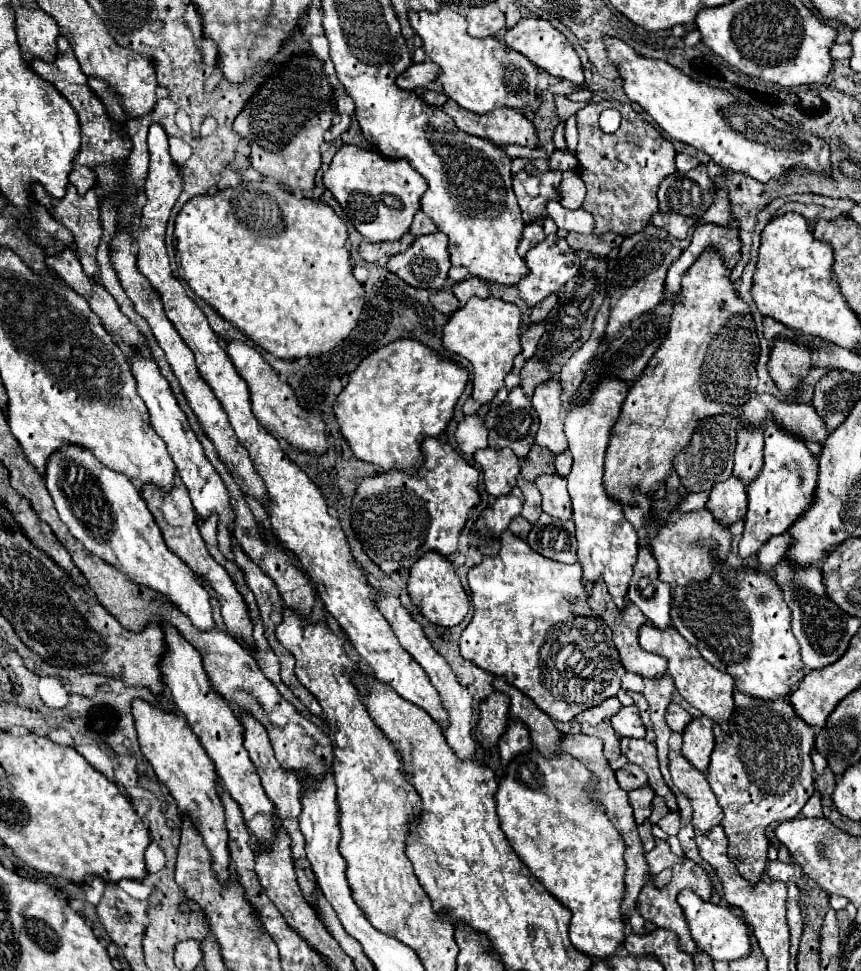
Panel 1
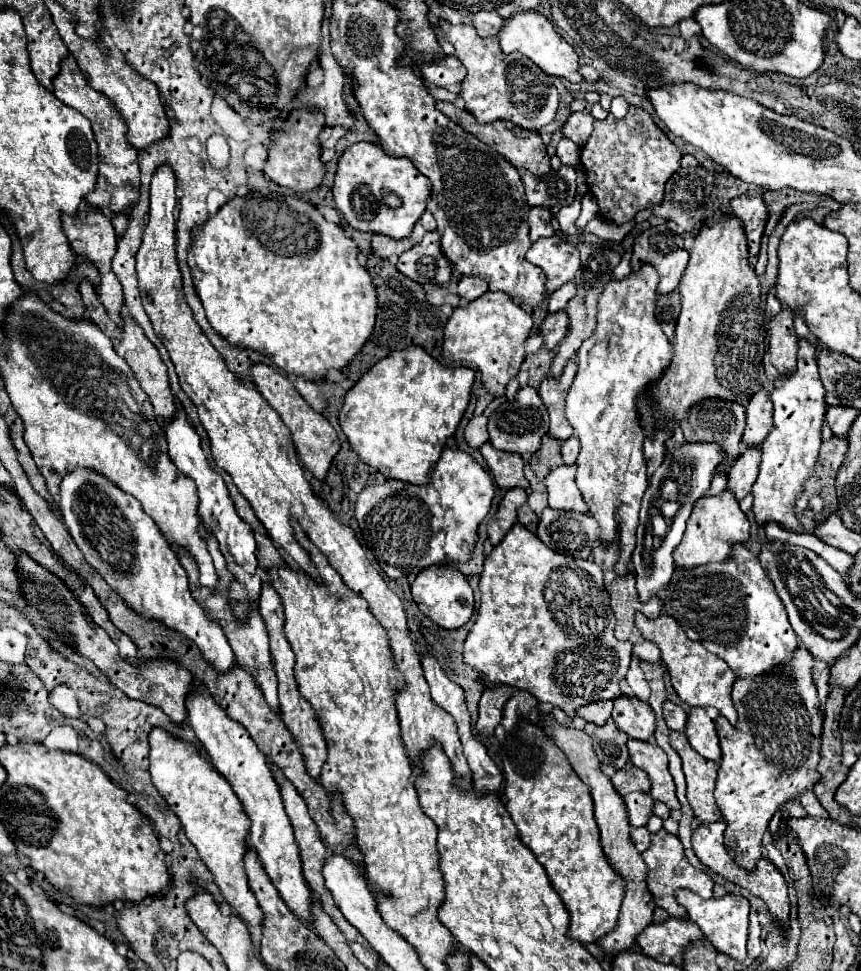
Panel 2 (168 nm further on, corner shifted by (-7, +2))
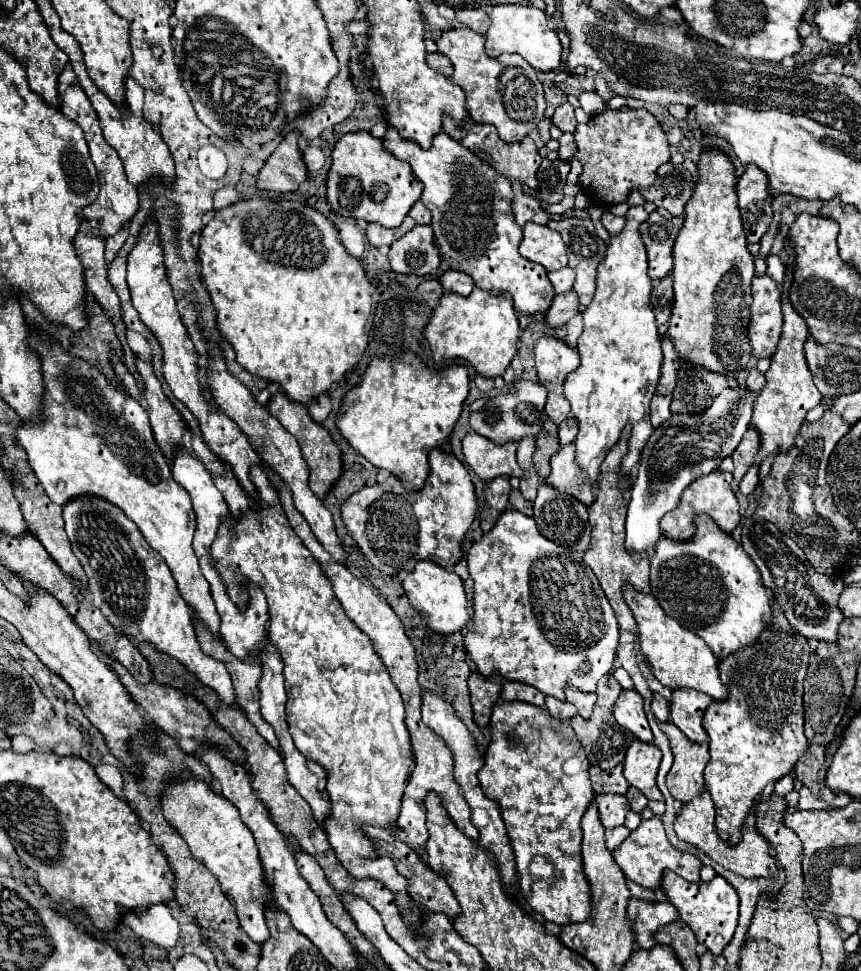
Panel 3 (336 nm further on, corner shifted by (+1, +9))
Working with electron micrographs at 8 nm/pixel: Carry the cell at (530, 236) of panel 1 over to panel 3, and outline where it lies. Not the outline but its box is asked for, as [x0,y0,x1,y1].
[513,191,551,227]

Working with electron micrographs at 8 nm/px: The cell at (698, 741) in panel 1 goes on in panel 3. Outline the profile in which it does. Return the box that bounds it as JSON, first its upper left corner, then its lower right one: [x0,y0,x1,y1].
[671,689,713,743]

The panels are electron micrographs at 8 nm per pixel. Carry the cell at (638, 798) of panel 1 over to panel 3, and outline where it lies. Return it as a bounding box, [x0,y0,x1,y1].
[597,795,631,827]

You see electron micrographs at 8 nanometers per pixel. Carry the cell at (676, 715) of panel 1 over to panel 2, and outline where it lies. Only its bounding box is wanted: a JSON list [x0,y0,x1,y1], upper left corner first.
[663,702,687,732]

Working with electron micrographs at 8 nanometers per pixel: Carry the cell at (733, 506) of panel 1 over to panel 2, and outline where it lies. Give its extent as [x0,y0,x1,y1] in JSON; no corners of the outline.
[729,448,761,500]

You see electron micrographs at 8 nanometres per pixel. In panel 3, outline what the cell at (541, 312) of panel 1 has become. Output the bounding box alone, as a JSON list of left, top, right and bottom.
[549,267,575,295]

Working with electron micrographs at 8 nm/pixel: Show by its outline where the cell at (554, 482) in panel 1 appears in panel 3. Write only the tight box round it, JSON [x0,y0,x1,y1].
[545,445,595,505]

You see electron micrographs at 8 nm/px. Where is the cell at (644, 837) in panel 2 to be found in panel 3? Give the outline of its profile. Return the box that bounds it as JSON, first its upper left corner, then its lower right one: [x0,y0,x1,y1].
[605,827,629,851]

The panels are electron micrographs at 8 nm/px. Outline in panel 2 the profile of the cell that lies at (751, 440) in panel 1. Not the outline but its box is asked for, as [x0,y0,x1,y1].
[743,390,773,446]

